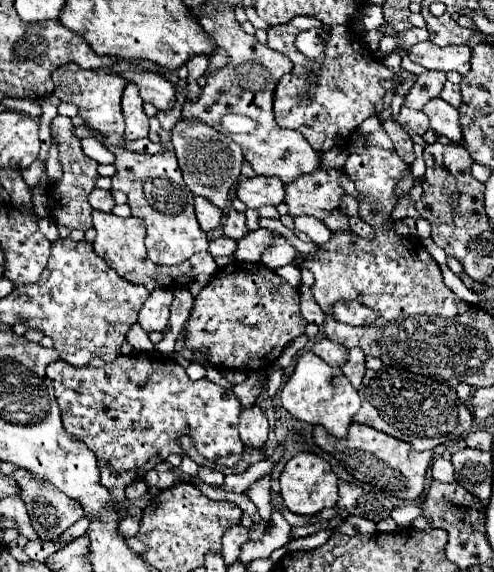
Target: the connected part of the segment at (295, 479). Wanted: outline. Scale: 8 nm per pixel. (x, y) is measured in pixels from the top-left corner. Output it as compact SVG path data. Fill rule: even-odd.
M301 452L293 456L285 468L283 474L279 476L281 484L281 498L285 506L301 516L311 516L321 512L323 508L333 508L337 504L337 476L331 472L329 462L325 462L321 456L311 454L311 452Z

